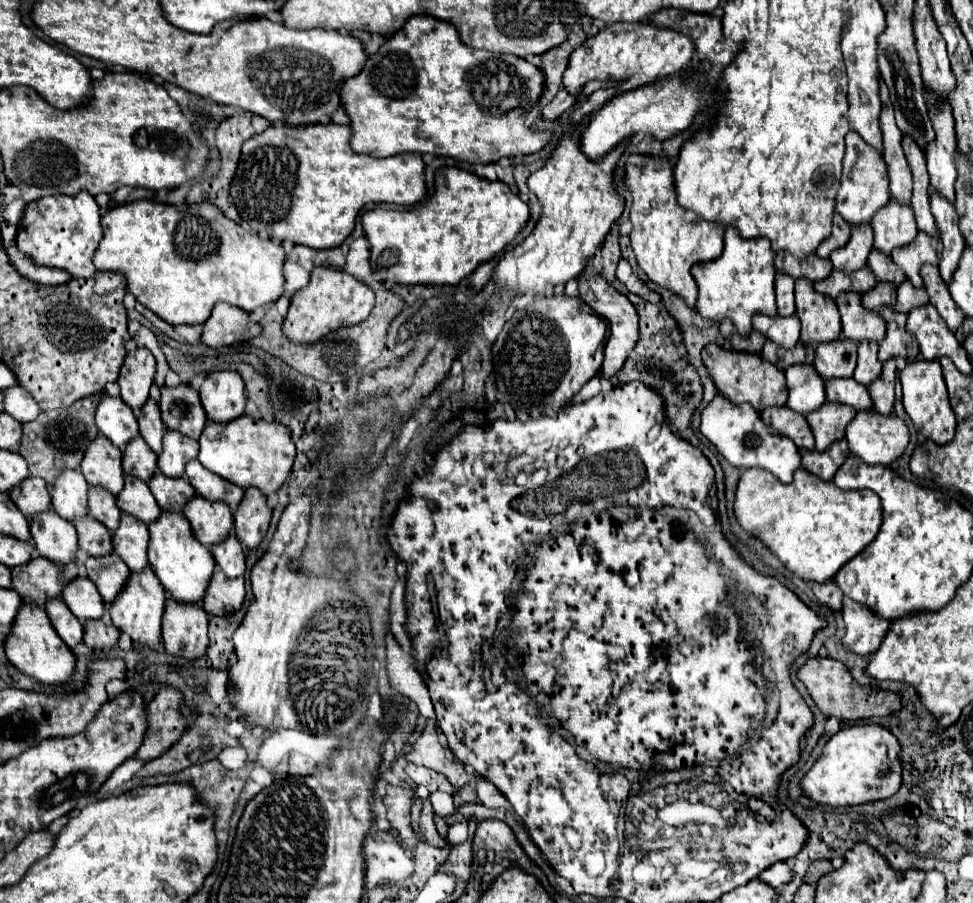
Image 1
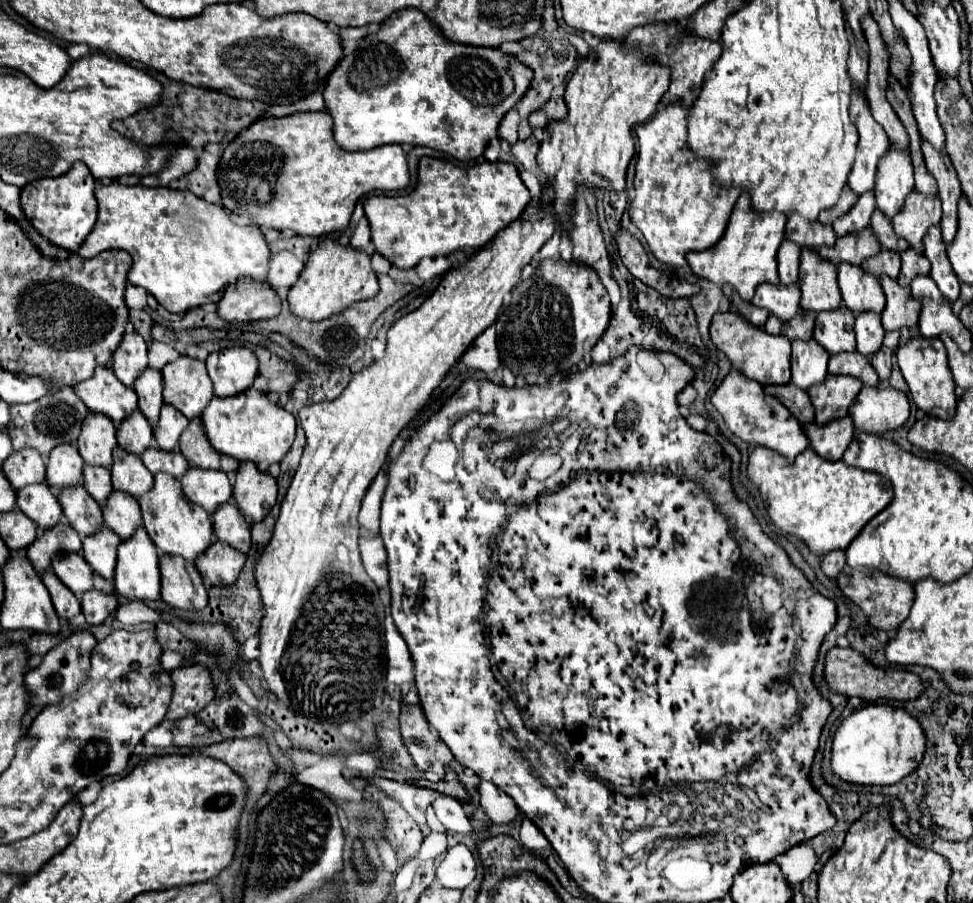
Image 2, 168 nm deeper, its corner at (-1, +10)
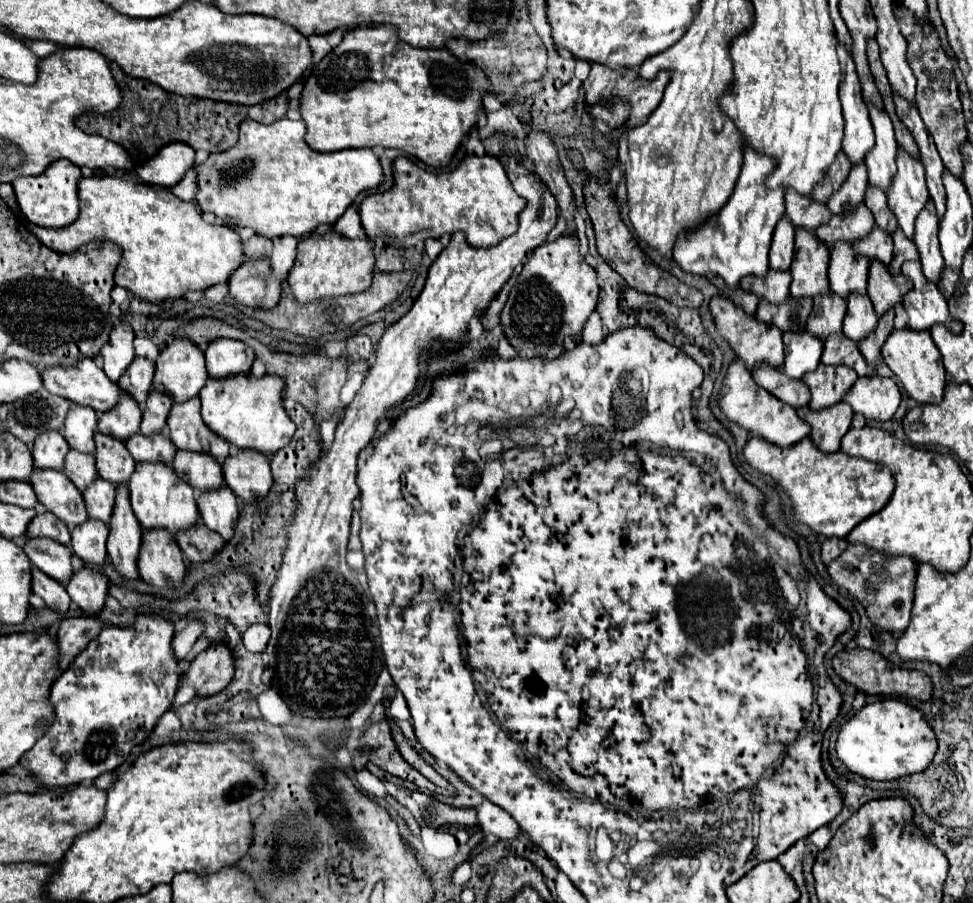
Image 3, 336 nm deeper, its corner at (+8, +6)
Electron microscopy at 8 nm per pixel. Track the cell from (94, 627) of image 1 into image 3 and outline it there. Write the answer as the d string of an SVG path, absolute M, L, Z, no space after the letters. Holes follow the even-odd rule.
M80 568L74 570L72 580L68 580L66 590L72 598L72 602L76 602L84 614L96 616L106 600L108 594L108 578L104 576L104 572L96 572L94 568ZM86 572L94 572L94 574L86 574Z

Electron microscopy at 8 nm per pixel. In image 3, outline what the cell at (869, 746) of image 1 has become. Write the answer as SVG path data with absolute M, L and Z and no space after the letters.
M888 698L866 704L852 720L848 720L836 740L838 758L856 774L872 780L894 780L914 772L922 772L936 754L936 734L932 732L924 712L902 702Z

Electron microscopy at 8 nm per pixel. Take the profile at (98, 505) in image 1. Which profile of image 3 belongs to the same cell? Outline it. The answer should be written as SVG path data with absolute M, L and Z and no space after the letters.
M70 450L64 460L64 474L74 482L78 490L84 490L98 476L94 466L94 456Z

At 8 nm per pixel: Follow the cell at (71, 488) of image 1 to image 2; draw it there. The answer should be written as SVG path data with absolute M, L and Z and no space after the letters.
M61 444L53 448L47 460L47 484L55 490L75 488L83 484L83 466L79 452L71 444Z

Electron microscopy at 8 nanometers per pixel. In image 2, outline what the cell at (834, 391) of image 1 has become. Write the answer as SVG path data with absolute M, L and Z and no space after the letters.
M859 352L851 354L839 354L829 358L829 374L833 376L853 376L859 378L865 386L877 386L879 378L873 366L867 358L863 358Z

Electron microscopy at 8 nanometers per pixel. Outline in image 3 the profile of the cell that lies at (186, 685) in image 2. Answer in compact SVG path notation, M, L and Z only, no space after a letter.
M212 644L194 658L182 684L196 690L196 696L214 696L224 690L234 676L234 656L226 644Z

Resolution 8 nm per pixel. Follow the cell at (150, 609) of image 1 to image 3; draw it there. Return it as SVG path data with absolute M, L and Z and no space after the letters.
M116 488L116 508L110 520L108 556L114 568L126 578L138 578L136 556L140 550L142 528L130 508L128 488Z

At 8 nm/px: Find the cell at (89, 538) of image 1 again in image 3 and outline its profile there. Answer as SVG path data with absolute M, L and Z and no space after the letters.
M34 468L30 484L36 492L38 502L44 504L46 510L56 514L60 520L64 520L68 528L74 528L88 520L82 492L76 490L76 486L68 480L68 476L64 476L64 472Z

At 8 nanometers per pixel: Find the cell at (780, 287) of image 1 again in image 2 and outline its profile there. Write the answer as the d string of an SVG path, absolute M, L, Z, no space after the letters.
M783 240L779 254L777 254L777 262L779 262L779 278L781 284L789 286L789 284L797 284L799 280L799 248L797 244Z

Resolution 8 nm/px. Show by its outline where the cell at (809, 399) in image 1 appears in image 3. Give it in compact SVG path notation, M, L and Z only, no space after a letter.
M784 332L784 364L782 370L790 378L802 378L806 372L812 372L822 356L822 340L816 340L816 336L810 336L810 332Z

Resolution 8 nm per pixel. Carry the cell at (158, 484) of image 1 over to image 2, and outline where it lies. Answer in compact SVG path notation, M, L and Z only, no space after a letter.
M147 448L141 460L151 474L165 472L177 480L189 470L189 462L185 460L185 456L181 456L181 452L161 452L159 448Z

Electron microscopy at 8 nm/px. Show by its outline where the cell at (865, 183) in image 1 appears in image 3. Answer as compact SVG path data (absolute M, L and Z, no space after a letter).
M836 38L836 46L842 68L842 82L840 82L840 102L844 114L842 150L848 154L852 164L858 164L864 160L866 152L874 144L874 128L868 116L868 108L862 100L862 88L854 68L854 60L838 38Z

